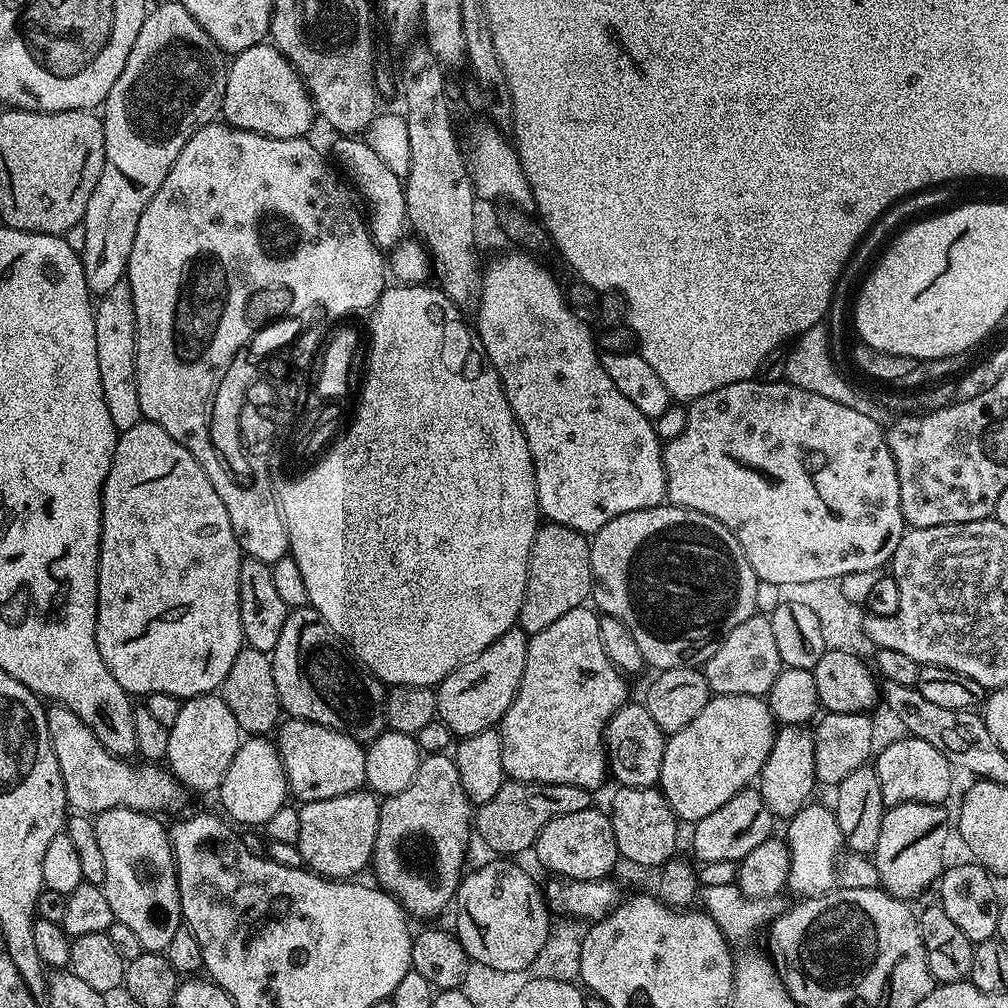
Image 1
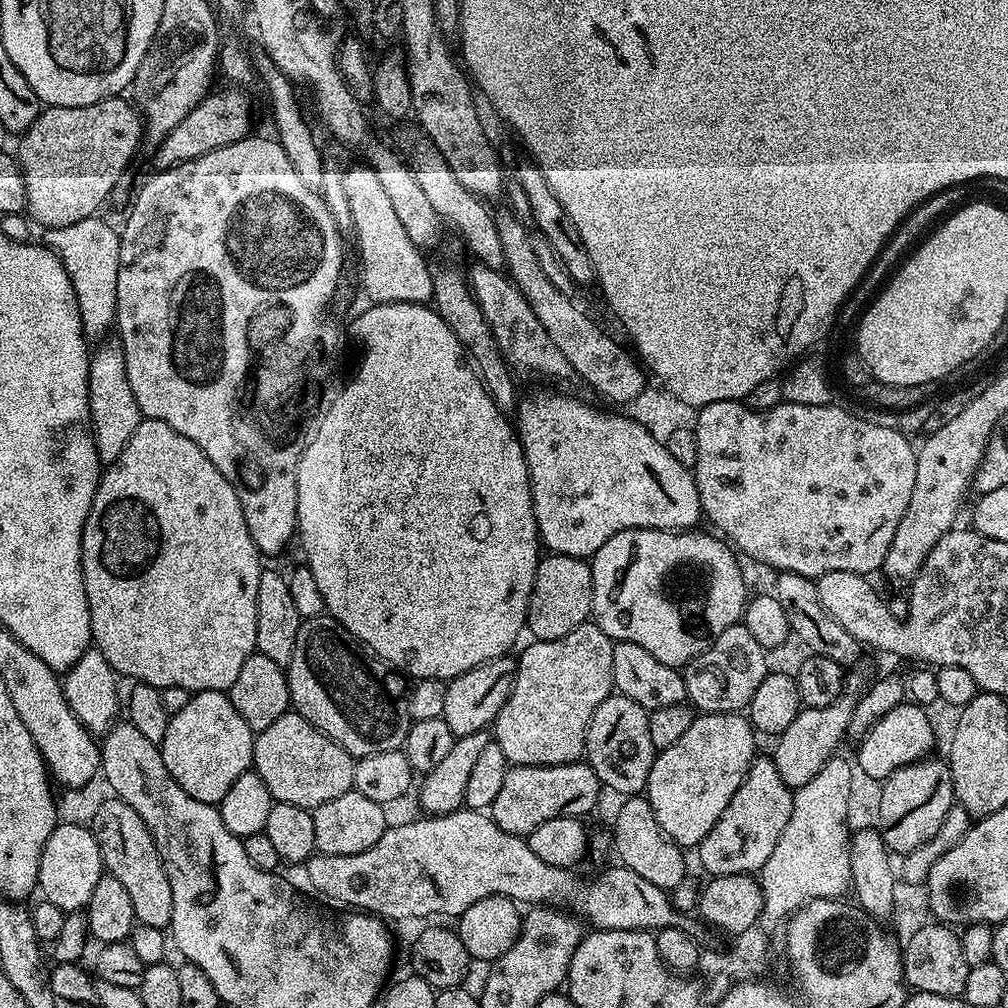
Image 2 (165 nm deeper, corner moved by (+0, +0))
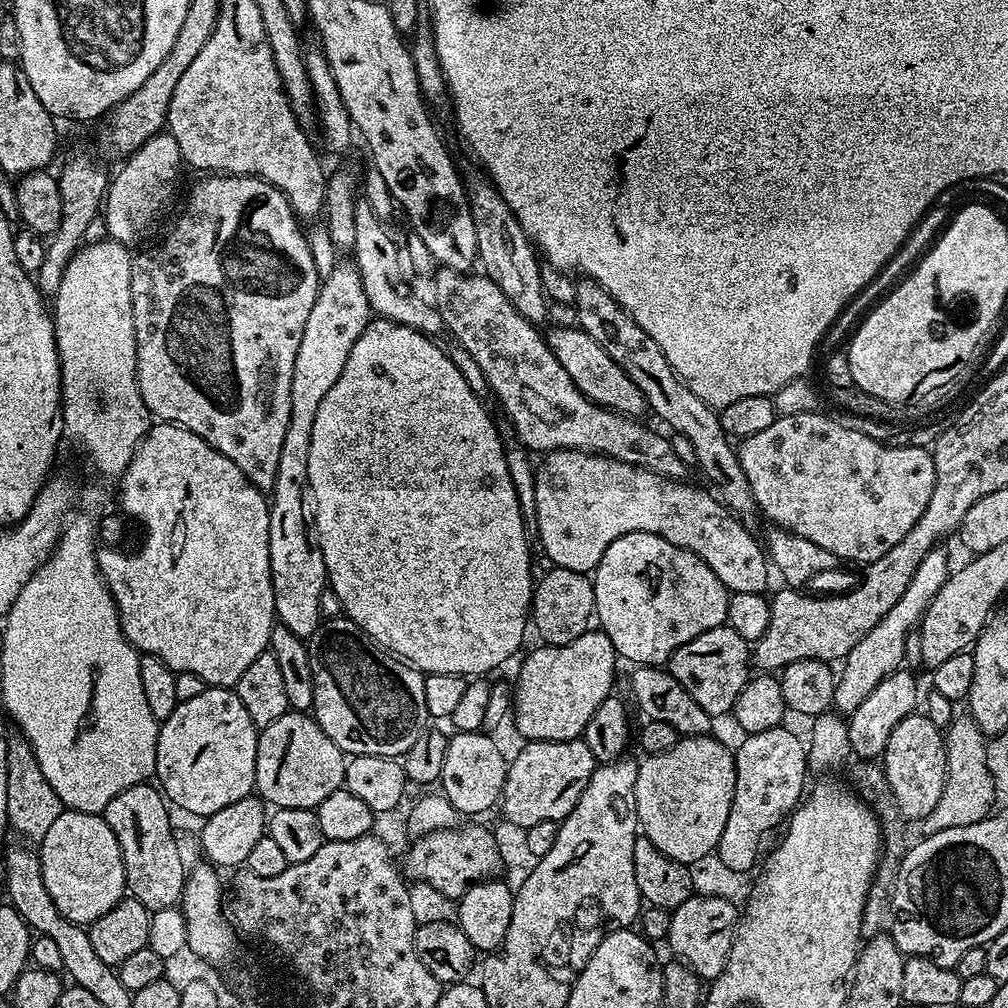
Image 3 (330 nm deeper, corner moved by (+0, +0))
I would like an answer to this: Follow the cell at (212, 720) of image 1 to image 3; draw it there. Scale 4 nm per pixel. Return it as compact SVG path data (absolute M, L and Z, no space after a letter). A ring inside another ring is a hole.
M206 686L202 694L177 704L170 718L160 721L158 746L156 747L155 779L158 787L166 797L169 805L181 808L192 816L207 818L213 816L222 806L230 806L230 802L238 802L242 798L253 795L256 787L255 752L258 725L246 714L246 706L242 706L242 698L238 698L235 690L230 688L213 688Z

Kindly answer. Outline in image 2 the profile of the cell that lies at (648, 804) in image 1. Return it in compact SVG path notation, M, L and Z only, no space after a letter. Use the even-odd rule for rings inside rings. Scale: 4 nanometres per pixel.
M637 794L619 802L620 809L617 810L616 821L612 824L612 840L616 843L617 854L620 855L619 863L665 890L678 886L686 877L684 852L662 830L662 826L658 826L658 818L654 818L654 810L648 799Z

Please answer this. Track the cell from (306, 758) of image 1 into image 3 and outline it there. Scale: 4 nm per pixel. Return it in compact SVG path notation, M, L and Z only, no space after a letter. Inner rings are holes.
M289 710L257 735L255 789L271 807L314 810L334 790L343 787L345 766L345 753L309 713Z

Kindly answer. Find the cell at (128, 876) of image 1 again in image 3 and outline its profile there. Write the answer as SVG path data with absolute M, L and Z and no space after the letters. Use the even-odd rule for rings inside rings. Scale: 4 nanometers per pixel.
M151 783L135 784L126 790L122 790L103 810L103 818L114 830L118 838L118 846L122 850L122 862L124 863L124 883L131 899L142 902L149 912L154 913L167 908L175 908L181 903L184 894L184 882L186 879L186 867L180 857L180 848L176 845L176 836L172 833L172 820L168 817L170 811L165 797L159 787Z

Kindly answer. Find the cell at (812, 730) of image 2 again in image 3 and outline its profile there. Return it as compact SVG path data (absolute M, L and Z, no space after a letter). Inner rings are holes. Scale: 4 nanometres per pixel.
M942 546L932 548L931 552L922 558L902 597L884 615L882 622L878 622L878 626L874 626L874 630L870 630L870 634L862 637L858 646L854 646L854 650L850 650L850 654L844 657L842 661L844 669L839 669L832 699L837 713L850 714L858 710L858 706L862 706L864 699L870 695L870 690L874 690L874 686L878 686L882 678L886 678L903 665L900 663L904 660L904 654L909 651L907 640L910 633L919 625L928 605L950 575L948 554L943 548Z

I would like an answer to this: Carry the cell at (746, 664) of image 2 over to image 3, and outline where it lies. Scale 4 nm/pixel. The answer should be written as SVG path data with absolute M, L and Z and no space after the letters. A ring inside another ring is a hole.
M721 626L714 630L706 630L706 634L698 634L686 646L678 646L672 652L672 657L666 662L666 671L677 680L713 718L727 717L732 711L734 702L740 691L750 678L750 644L730 627Z

